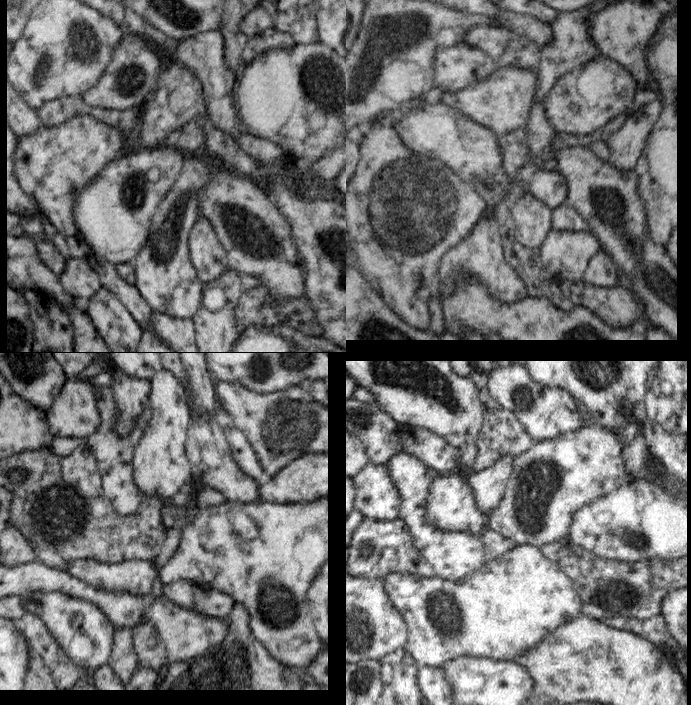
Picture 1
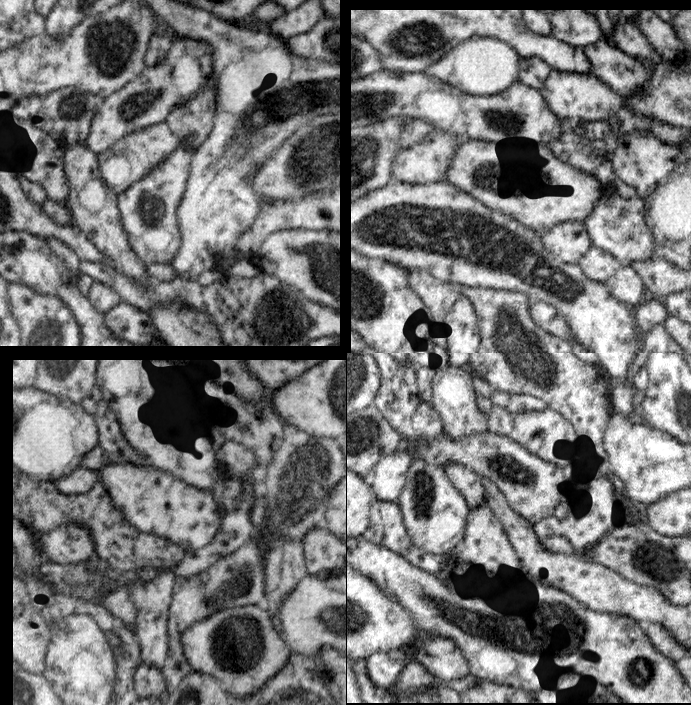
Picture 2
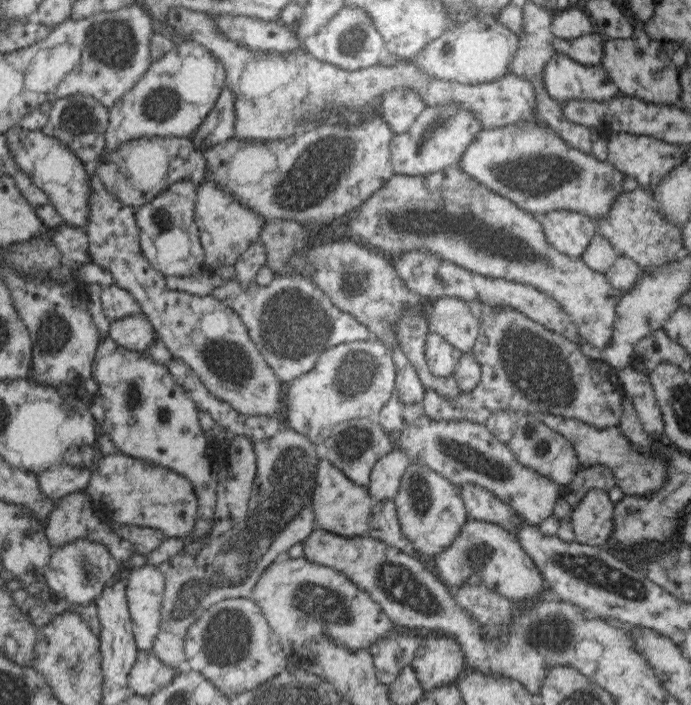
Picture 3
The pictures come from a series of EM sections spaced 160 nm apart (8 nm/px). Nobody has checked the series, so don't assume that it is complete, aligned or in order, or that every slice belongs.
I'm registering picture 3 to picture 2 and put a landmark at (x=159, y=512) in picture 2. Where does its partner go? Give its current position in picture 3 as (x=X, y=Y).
(x=147, y=505)

